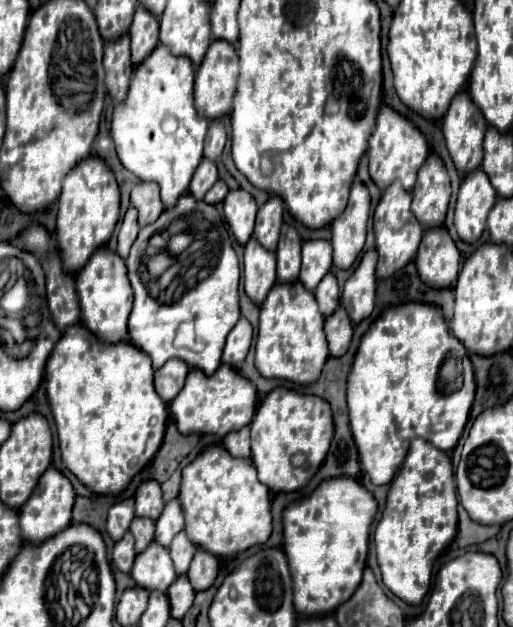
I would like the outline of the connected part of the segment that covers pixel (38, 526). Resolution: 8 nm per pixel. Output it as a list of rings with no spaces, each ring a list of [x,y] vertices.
[[[50,467],[38,481],[36,491],[32,497],[20,507],[20,533],[22,539],[30,545],[40,545],[42,541],[54,537],[56,533],[64,531],[72,523],[72,507],[74,507],[76,493],[72,489],[72,483],[54,467]]]

